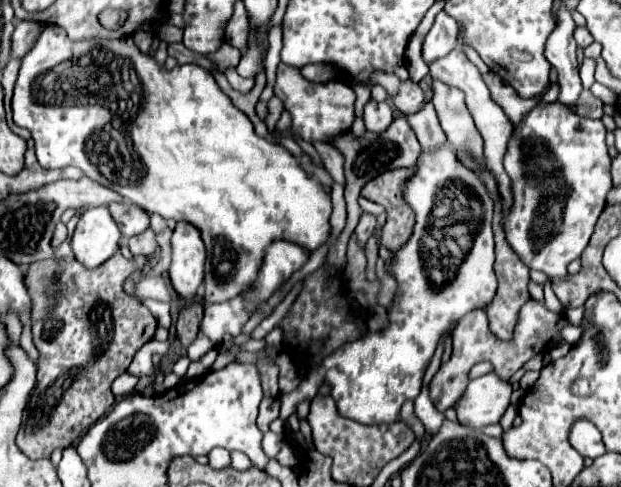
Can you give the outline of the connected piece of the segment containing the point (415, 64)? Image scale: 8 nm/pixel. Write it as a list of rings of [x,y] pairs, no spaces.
[[[425,16],[421,26],[417,28],[417,32],[411,36],[409,46],[407,46],[407,56],[405,56],[407,58],[407,70],[409,70],[411,80],[417,84],[429,74],[429,66],[421,58],[421,44],[423,44],[423,38],[429,32],[433,20],[435,20],[435,16]]]

